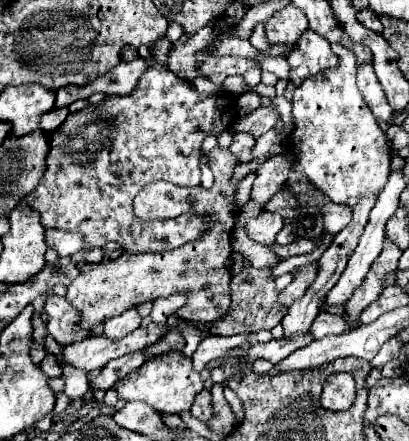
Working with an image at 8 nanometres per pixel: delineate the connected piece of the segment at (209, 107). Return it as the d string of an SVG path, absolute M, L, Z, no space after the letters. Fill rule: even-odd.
M154 65L146 69L130 95L110 95L98 105L88 105L78 113L70 113L68 119L52 133L52 145L48 153L48 169L38 187L28 193L26 201L42 215L44 227L56 227L62 231L80 231L88 247L104 247L108 241L116 241L124 251L146 253L176 249L184 243L196 241L208 229L208 223L198 217L174 217L158 221L136 221L132 213L134 195L152 181L170 181L174 185L200 185L200 155L202 141L208 135L220 135L234 123L236 99L228 95L208 97L198 93L190 81L180 79L166 65Z

